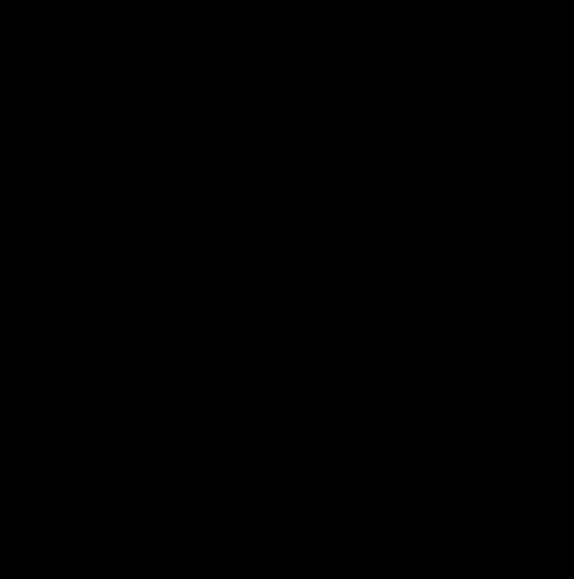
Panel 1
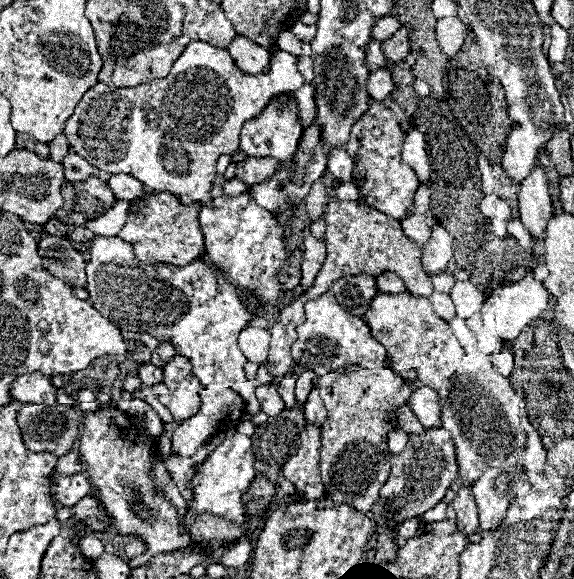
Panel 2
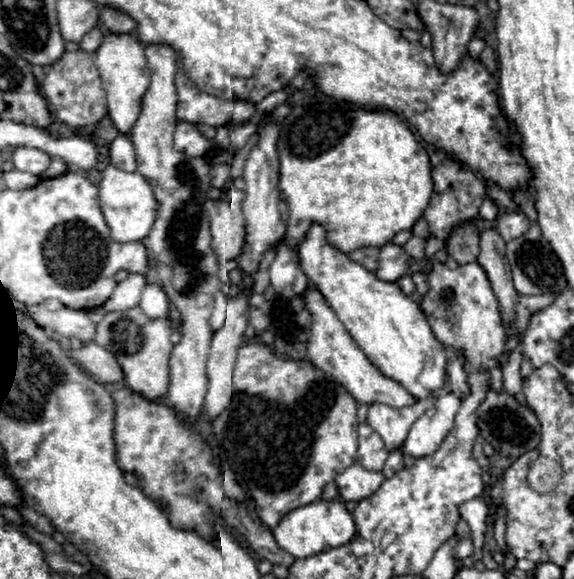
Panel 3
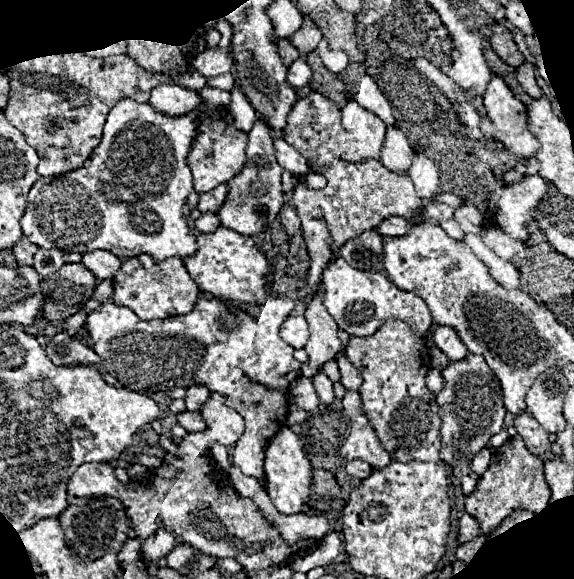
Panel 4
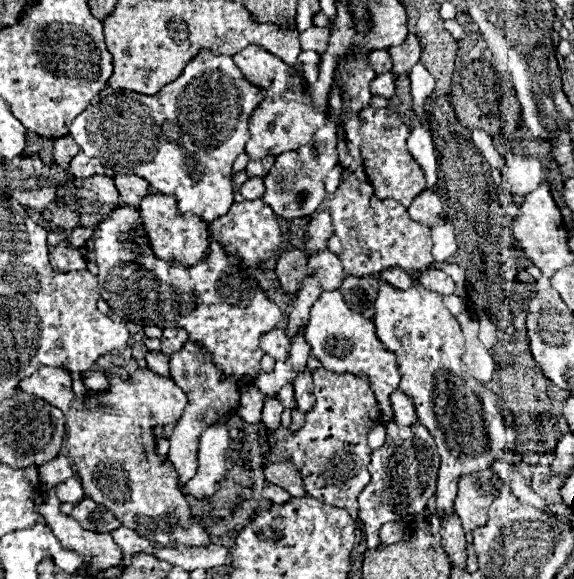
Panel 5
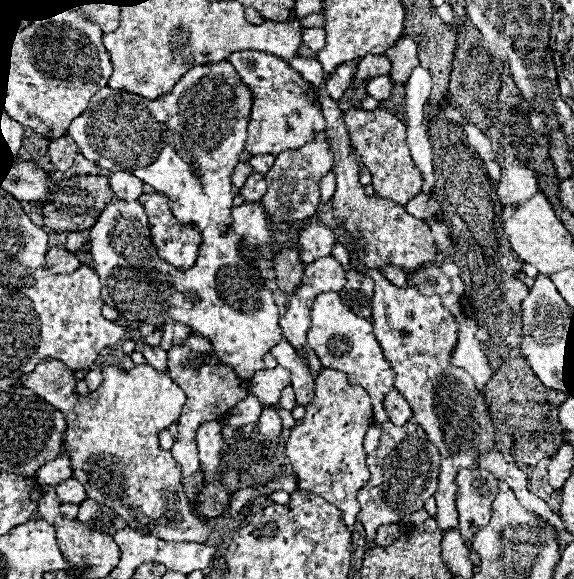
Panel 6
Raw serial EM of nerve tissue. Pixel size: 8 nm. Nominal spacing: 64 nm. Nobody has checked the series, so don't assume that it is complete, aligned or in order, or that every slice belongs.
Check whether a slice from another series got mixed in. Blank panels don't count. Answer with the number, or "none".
3

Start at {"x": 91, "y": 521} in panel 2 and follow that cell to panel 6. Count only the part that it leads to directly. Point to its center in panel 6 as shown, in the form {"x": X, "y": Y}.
{"x": 100, "y": 519}

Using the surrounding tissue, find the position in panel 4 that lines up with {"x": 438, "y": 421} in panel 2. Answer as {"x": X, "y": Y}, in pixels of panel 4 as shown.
{"x": 471, "y": 349}

